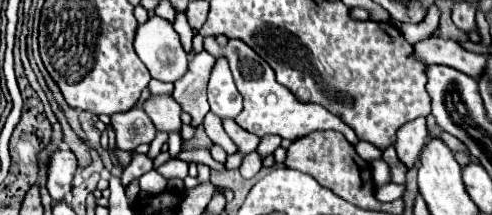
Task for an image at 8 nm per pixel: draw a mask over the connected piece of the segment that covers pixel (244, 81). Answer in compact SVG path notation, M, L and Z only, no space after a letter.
M206 36L203 39L203 48L209 51L215 59L217 57L225 57L229 63L229 69L233 73L235 85L243 97L243 111L237 115L235 123L249 131L255 133L257 137L265 137L265 135L279 135L283 139L295 141L301 139L305 135L309 135L311 131L323 131L323 129L333 129L345 135L345 139L351 145L357 145L359 139L357 135L351 131L349 125L341 123L341 119L335 119L335 115L329 115L329 111L325 111L325 107L321 105L313 105L313 103L299 103L293 93L287 87L281 87L275 81L275 73L273 69L245 43L237 41L237 39L229 39L227 45L219 45L214 36Z

